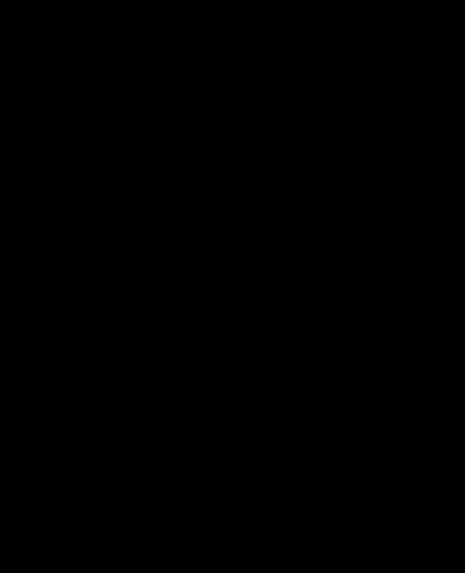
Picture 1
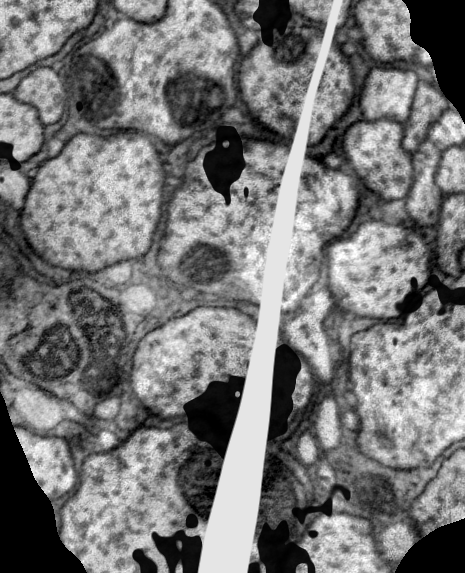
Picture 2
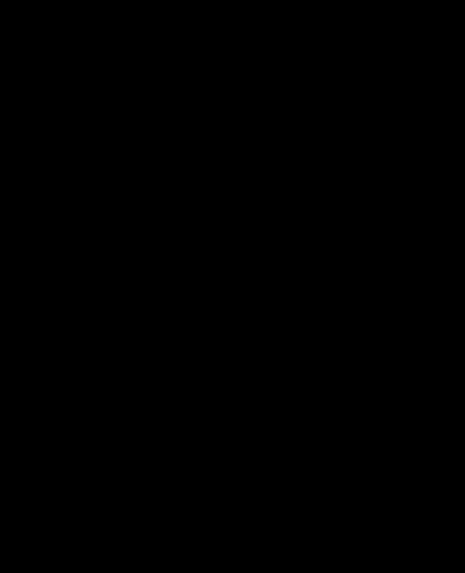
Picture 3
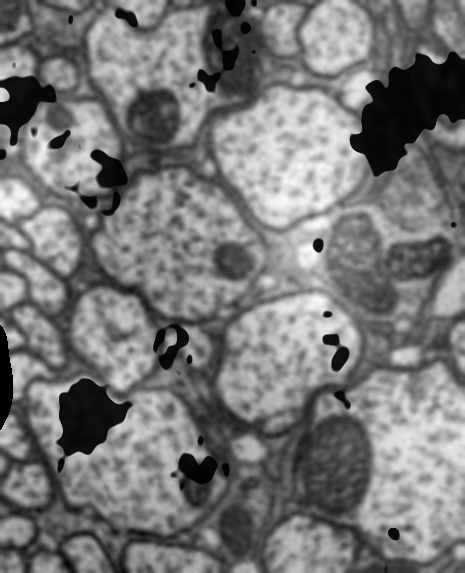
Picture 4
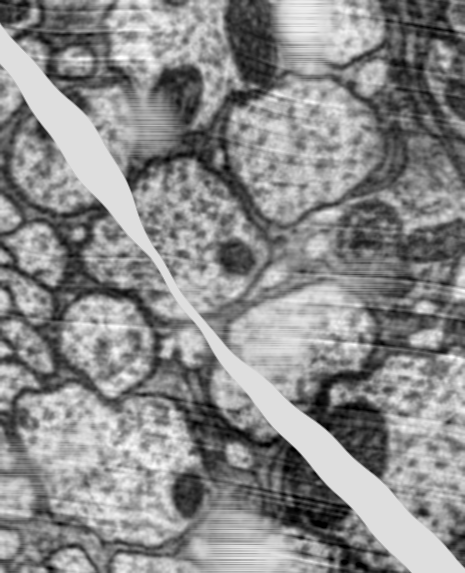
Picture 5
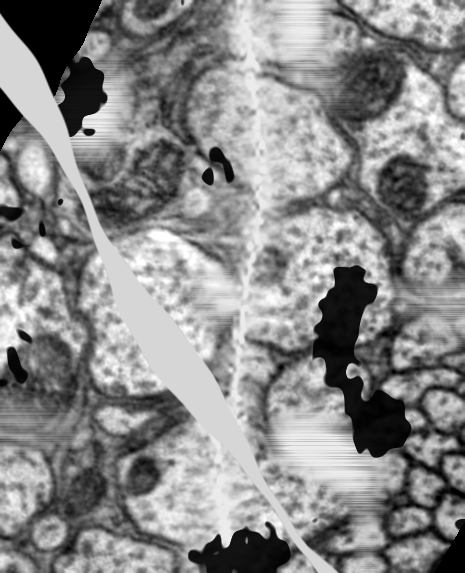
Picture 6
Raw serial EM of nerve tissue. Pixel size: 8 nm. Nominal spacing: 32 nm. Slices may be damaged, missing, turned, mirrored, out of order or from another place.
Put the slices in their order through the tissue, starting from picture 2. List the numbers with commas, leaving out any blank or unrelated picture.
2, 6, 4, 5

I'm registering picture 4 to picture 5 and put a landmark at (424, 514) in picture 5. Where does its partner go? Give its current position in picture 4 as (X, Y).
(408, 528)

